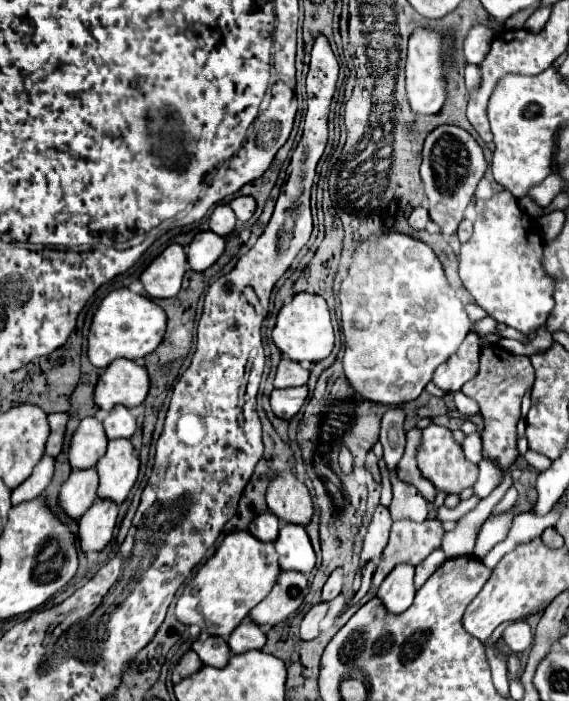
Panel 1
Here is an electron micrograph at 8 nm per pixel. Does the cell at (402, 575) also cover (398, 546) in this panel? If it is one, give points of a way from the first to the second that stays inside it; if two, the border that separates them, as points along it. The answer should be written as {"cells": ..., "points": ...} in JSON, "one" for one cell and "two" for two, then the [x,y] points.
{"cells":"two","points":[[379,589],[383,580],[395,569],[395,566],[408,564],[415,567]]}

